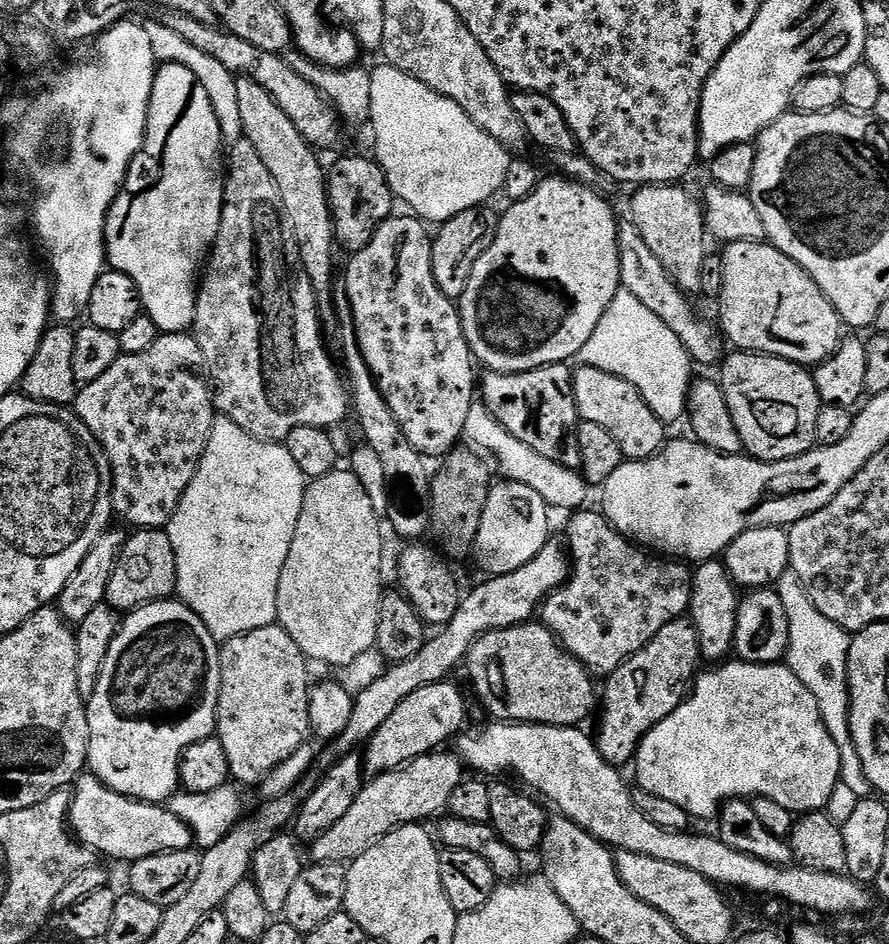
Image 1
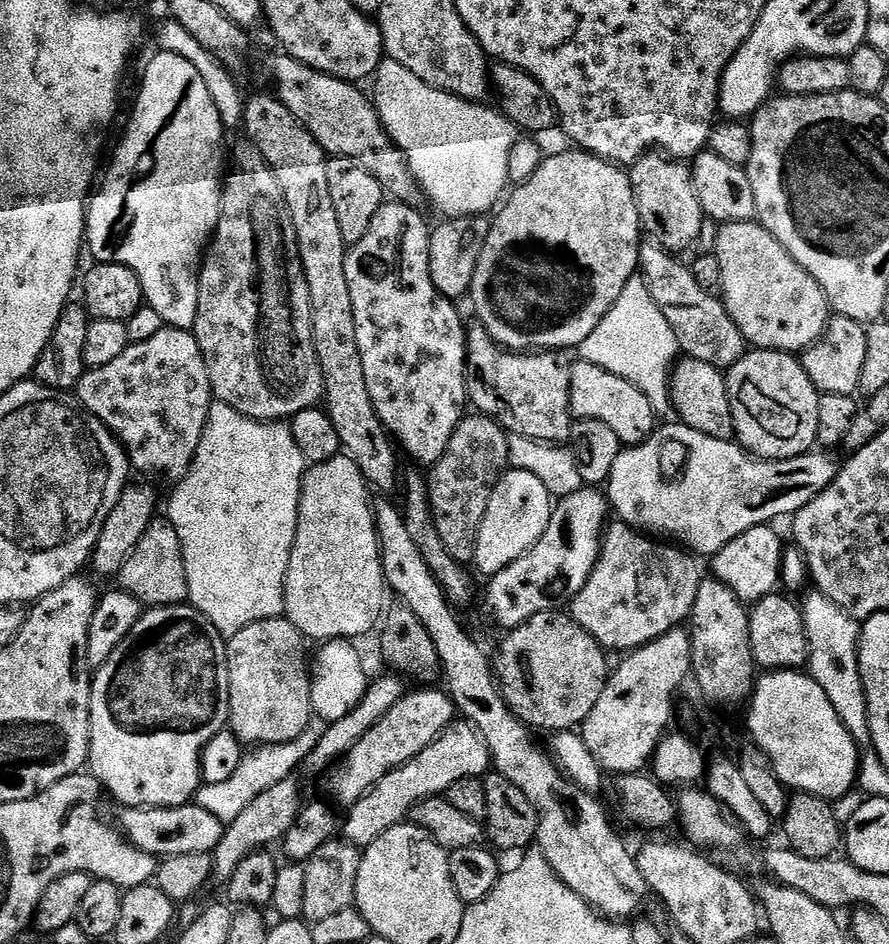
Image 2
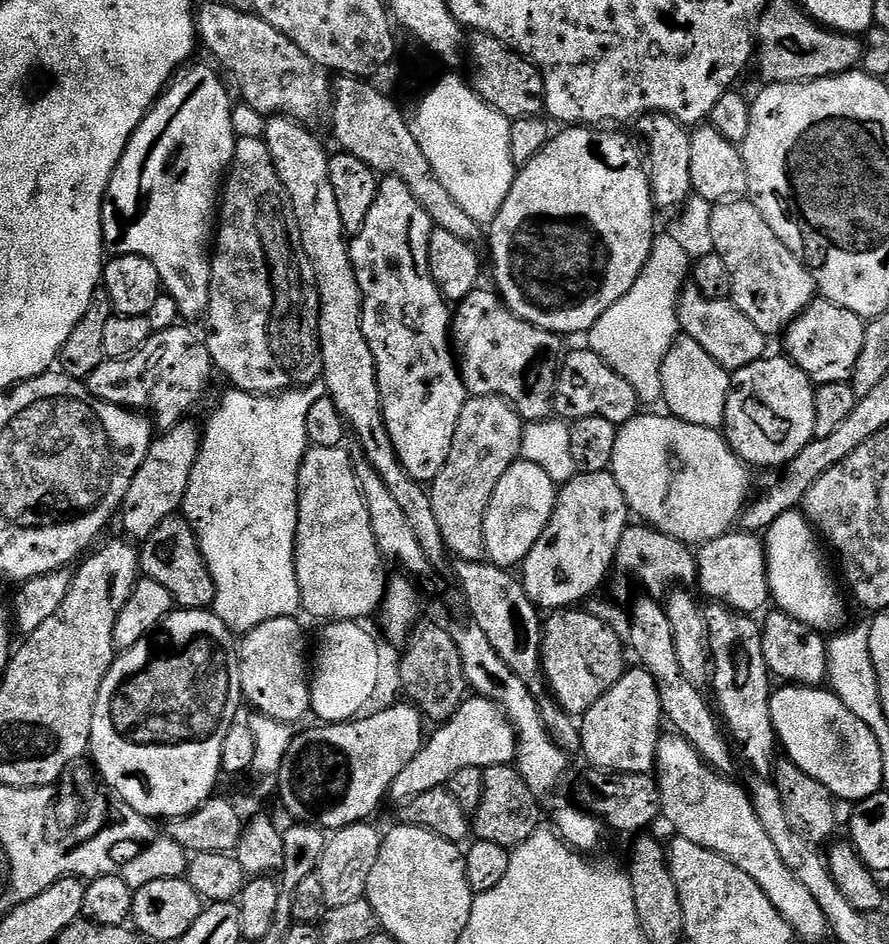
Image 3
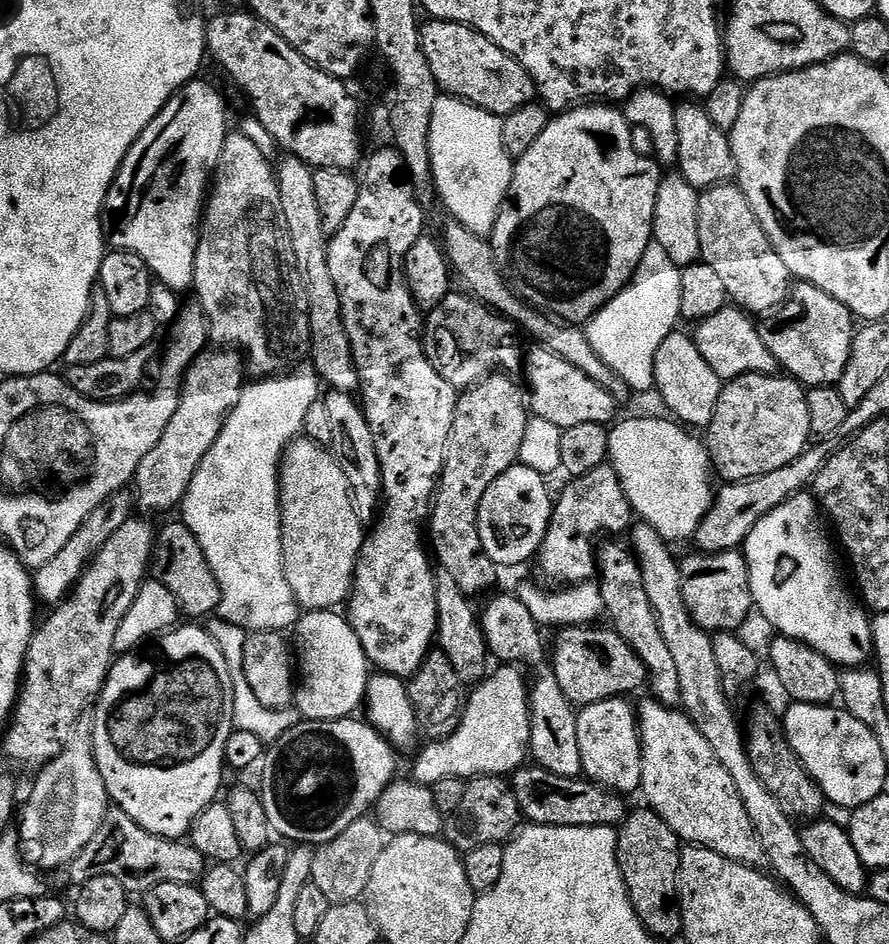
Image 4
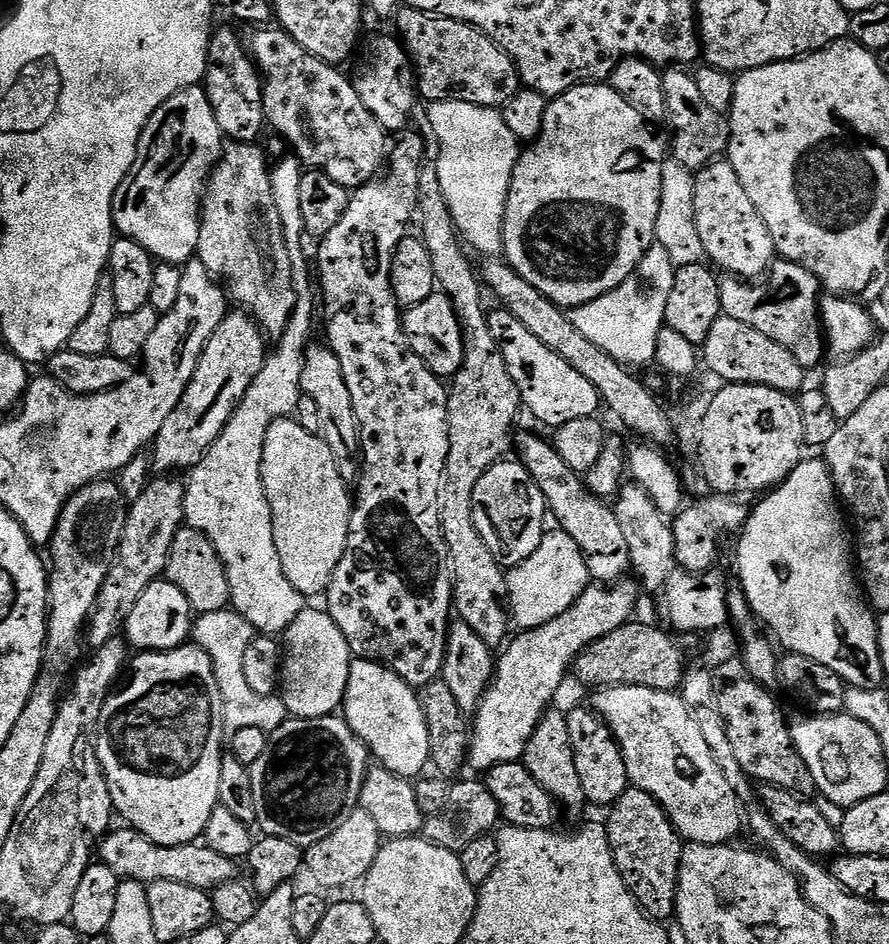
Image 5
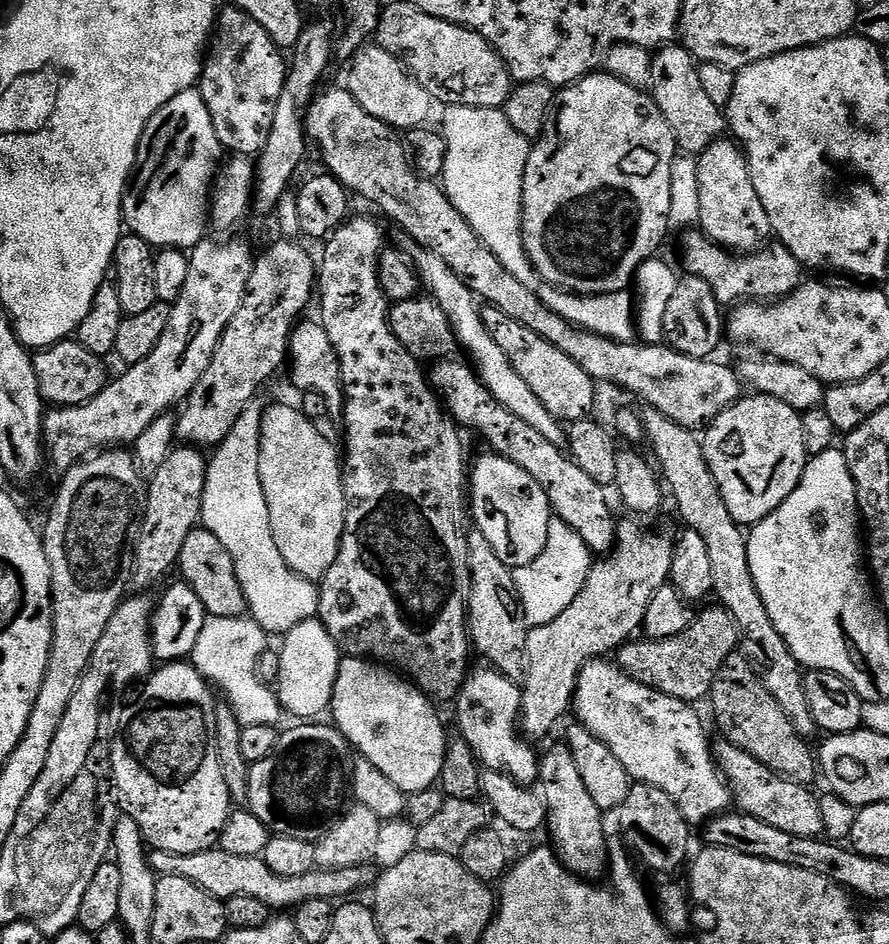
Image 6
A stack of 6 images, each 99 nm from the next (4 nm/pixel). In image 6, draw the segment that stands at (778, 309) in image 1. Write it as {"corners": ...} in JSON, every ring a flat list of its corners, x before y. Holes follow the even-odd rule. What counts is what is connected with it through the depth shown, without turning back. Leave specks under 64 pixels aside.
{"corners":[[732,138,716,139,705,152,695,157,695,162,698,166,698,206,700,207,698,226,704,235,711,237,716,244,740,254,751,254,761,246,767,245,773,235,772,223,766,214,766,206,762,206,762,198,758,198,758,190,754,190,754,178,750,178,748,158,739,143]]}

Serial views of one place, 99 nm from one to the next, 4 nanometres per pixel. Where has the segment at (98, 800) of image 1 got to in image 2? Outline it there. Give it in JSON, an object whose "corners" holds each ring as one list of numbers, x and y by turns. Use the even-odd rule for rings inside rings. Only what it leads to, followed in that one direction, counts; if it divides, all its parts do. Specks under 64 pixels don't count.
{"corners":[[195,802,177,808,124,808,121,811,119,831,128,843,157,858,178,854,211,854,222,842,226,824,202,809]]}

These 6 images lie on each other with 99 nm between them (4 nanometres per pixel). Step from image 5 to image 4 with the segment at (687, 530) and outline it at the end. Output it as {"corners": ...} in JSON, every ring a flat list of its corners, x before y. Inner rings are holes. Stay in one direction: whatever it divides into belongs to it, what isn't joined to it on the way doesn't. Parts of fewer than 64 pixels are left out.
{"corners":[[816,442,804,449,804,452,794,462,782,466,778,470,770,470,770,474,755,476,749,480,734,480,724,482,715,489,714,499,708,513,702,518,694,537,701,553,706,552,730,552,739,549,754,526,763,516,770,514,782,502,786,502,797,493,805,491,815,481,820,468,828,457,832,455,833,445,828,442]]}

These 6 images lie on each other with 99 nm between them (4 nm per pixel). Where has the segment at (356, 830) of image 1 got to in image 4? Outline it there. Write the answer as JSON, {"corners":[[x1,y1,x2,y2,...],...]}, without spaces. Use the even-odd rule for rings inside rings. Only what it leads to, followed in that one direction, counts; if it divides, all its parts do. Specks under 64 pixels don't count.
{"corners":[[500,666,493,676,491,673,487,678,479,681,473,687,476,688,473,692,471,689,460,718,460,725,444,739,432,740,421,750,420,757,416,760,416,773,414,773,416,783,431,786,446,778,454,778,461,782,467,782,477,776,504,778,515,772,529,759,528,739,532,729,532,716,528,713,530,684,527,679,524,681,524,676,518,669,519,667,516,666]]}

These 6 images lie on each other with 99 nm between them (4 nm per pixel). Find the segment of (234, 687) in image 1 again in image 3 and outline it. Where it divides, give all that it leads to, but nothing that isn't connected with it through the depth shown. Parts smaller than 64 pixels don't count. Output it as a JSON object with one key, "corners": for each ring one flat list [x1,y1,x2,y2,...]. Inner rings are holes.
{"corners":[[292,616,278,618,258,626,254,630,243,633,240,644,240,657,234,660,234,676,240,679,240,692,256,707,259,715,274,720,281,726,287,726,291,720,300,720,309,715,312,707,310,691,310,660,304,657,304,632,300,624]]}

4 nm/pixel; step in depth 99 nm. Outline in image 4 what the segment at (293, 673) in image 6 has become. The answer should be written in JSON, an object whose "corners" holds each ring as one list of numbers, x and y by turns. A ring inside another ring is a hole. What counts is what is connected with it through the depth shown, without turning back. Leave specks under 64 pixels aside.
{"corners":[[308,610,294,625,294,656,298,661,298,687,294,692,295,707,300,709,304,720,343,720,351,717,356,707,365,703,370,679,370,665,358,642,358,634,347,619,336,610]]}

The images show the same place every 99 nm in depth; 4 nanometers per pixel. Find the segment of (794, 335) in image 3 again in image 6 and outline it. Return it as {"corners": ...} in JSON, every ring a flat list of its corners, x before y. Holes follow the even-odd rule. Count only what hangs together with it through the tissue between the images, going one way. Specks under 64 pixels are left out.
{"corners":[[700,230,685,231,683,236,684,241,680,244,680,252,684,255,683,271,707,282,722,306,732,306,749,298,756,302,775,302,788,296,802,283,802,265,782,243,772,242,751,254,737,254,716,244]]}

